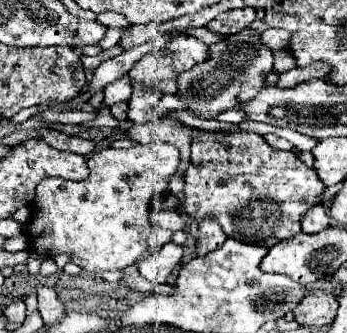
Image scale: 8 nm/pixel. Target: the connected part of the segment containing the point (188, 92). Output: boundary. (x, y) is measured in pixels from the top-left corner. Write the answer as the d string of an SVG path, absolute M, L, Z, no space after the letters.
M243 28L241 32L211 44L209 62L201 62L201 66L181 72L177 76L177 96L187 102L187 110L203 120L211 120L225 110L237 110L241 102L249 102L249 98L265 86L265 74L273 70L273 50L259 42L259 32Z

